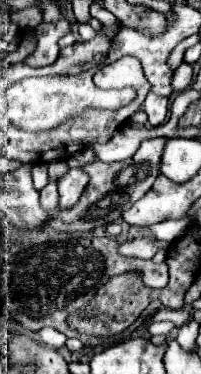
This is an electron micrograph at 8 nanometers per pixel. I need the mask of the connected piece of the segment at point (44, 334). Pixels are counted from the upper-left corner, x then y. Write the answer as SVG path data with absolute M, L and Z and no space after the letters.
M42 328L38 332L38 342L44 344L44 346L50 346L50 348L60 348L66 344L66 336L54 328Z

